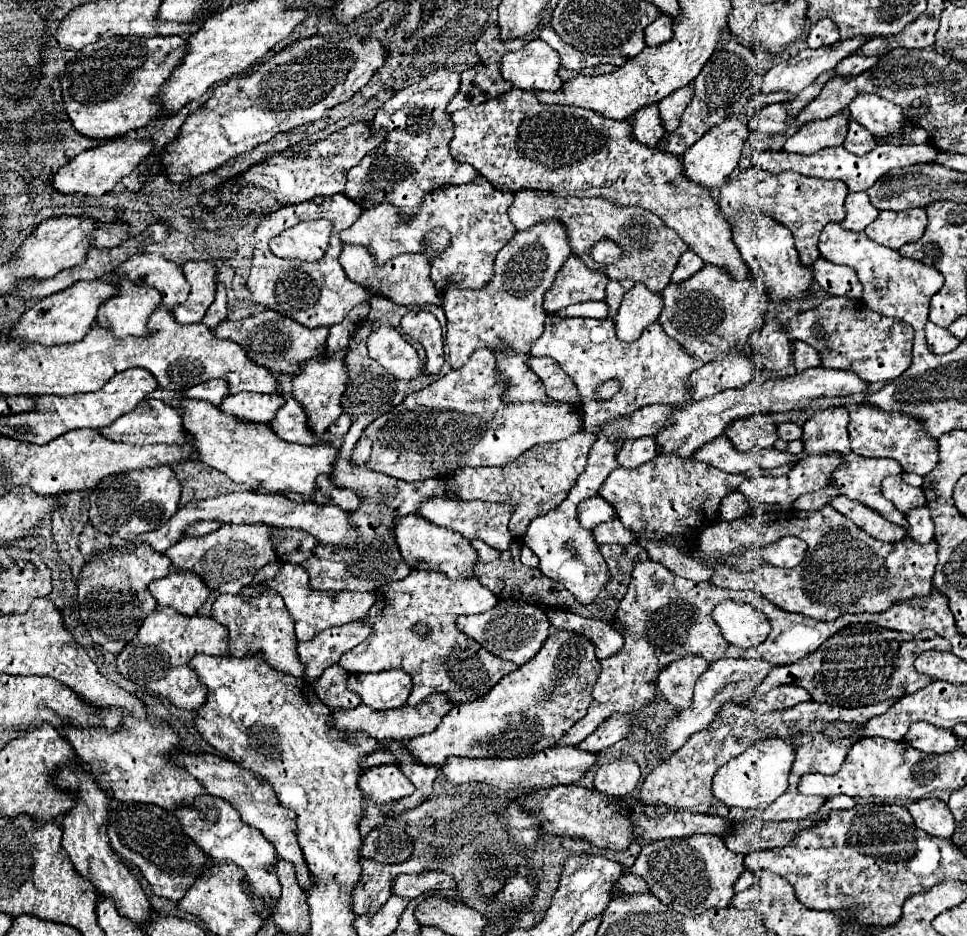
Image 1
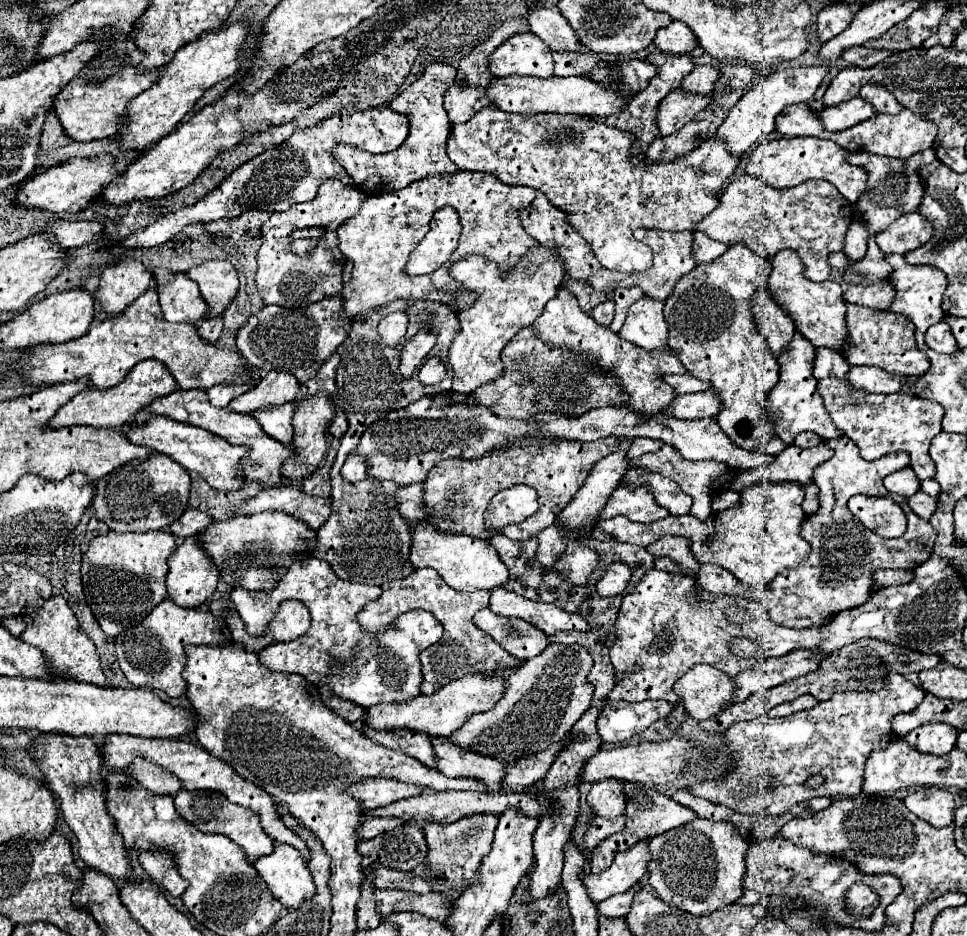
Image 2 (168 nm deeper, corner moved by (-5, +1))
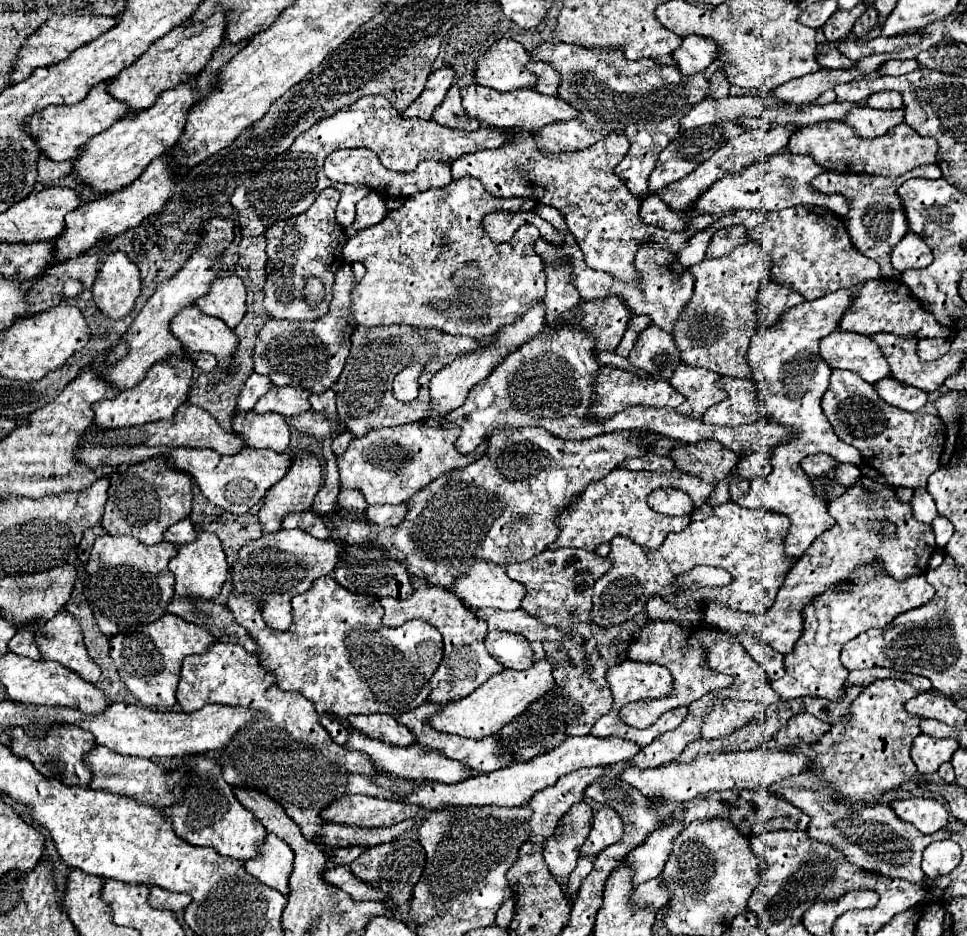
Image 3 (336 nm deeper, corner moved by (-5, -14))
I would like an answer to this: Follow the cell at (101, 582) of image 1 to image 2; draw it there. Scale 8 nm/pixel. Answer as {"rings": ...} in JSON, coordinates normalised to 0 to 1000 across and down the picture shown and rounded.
{"rings":[[[114,566],[110,573],[97,575],[93,583],[95,585],[85,594],[89,607],[85,609],[89,645],[93,647],[108,677],[120,682],[122,675],[145,667],[153,654],[172,639],[170,620],[174,611],[174,594],[178,594],[182,588],[182,577],[180,571],[170,566],[132,571]]]}

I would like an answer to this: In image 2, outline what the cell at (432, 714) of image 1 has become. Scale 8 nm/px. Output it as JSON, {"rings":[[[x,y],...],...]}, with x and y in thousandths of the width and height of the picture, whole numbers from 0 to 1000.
{"rings":[[[488,720],[488,722],[480,722],[476,726],[463,729],[461,733],[457,733],[453,739],[445,741],[445,744],[430,744],[418,752],[391,752],[391,754],[383,754],[376,763],[376,767],[370,771],[372,776],[381,776],[385,780],[391,782],[405,782],[405,780],[426,780],[426,782],[434,782],[441,786],[465,786],[469,780],[474,780],[480,769],[488,763],[488,761],[501,761],[511,756],[513,748],[517,748],[519,739],[521,739],[521,726],[525,724],[525,720],[521,722],[496,722],[496,720]]]}

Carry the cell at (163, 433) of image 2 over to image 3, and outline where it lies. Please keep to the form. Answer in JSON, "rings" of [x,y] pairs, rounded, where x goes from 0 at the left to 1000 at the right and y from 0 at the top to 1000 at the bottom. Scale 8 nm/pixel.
{"rings":[[[250,478],[242,486],[225,486],[219,480],[176,480],[174,488],[178,493],[178,499],[192,503],[201,510],[205,520],[211,529],[223,540],[228,540],[234,546],[240,546],[244,550],[254,548],[261,540],[269,537],[277,522],[285,518],[298,503],[300,486],[298,484],[283,484],[283,482],[265,482],[259,478]]]}

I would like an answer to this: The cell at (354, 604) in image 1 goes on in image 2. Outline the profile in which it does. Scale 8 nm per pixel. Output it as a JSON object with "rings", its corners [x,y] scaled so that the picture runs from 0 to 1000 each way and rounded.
{"rings":[[[321,594],[319,598],[302,603],[281,632],[242,628],[238,641],[261,677],[271,677],[292,641],[310,641],[316,645],[323,658],[319,675],[302,686],[290,686],[273,692],[267,697],[269,705],[279,716],[306,718],[323,731],[339,731],[352,746],[381,756],[393,750],[416,752],[430,746],[436,731],[432,699],[457,682],[457,667],[441,652],[424,652],[422,656],[416,656],[407,669],[393,679],[376,675],[368,656],[393,635],[393,626],[350,620],[335,598]]]}

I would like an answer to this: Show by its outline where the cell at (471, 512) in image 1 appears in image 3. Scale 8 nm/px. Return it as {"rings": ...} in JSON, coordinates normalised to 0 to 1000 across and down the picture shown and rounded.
{"rings":[[[383,540],[376,550],[383,559],[389,561],[397,561],[397,563],[407,563],[410,559],[414,559],[420,552],[420,540]]]}

